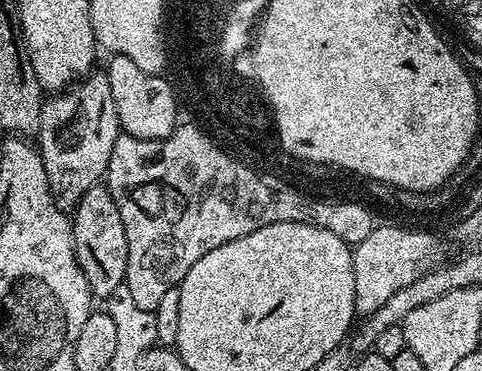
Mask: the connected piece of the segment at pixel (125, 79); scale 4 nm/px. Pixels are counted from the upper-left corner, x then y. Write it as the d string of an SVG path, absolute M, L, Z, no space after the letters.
M112 55L108 60L106 74L110 81L110 93L114 97L114 109L118 109L120 130L125 135L139 139L165 139L176 129L176 117L173 114L172 96L165 81L158 75L138 69L129 57Z

